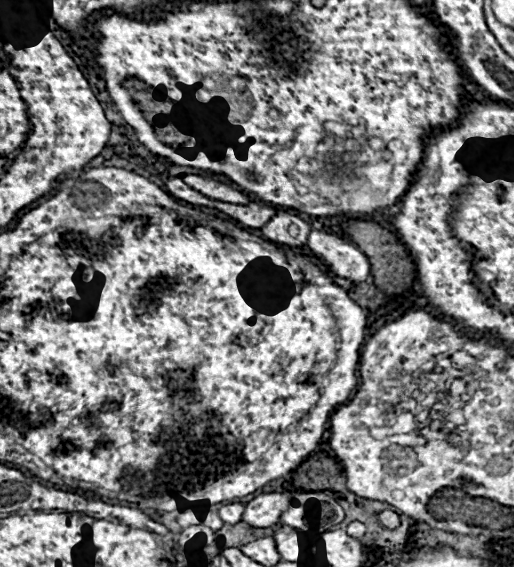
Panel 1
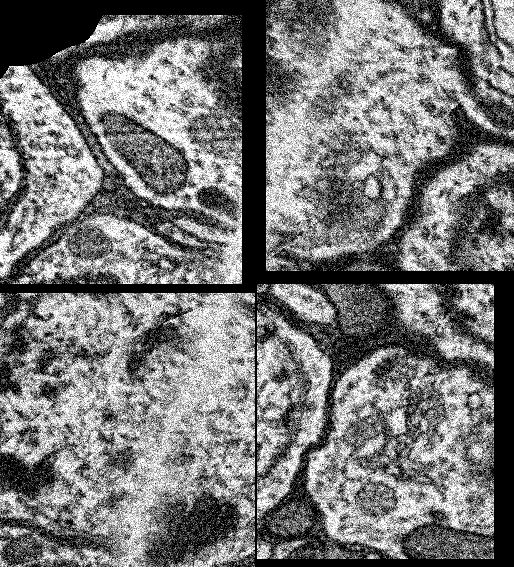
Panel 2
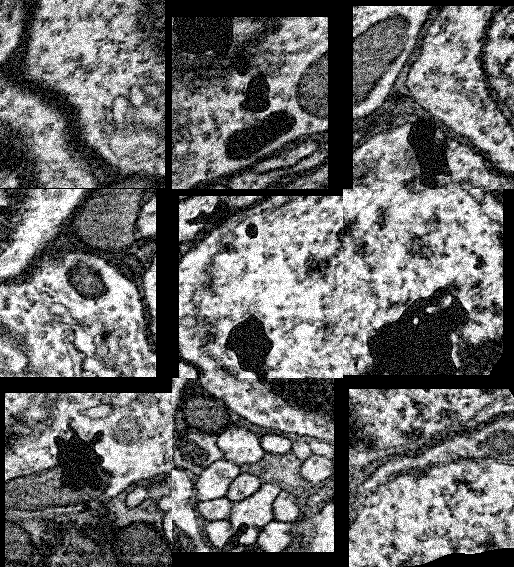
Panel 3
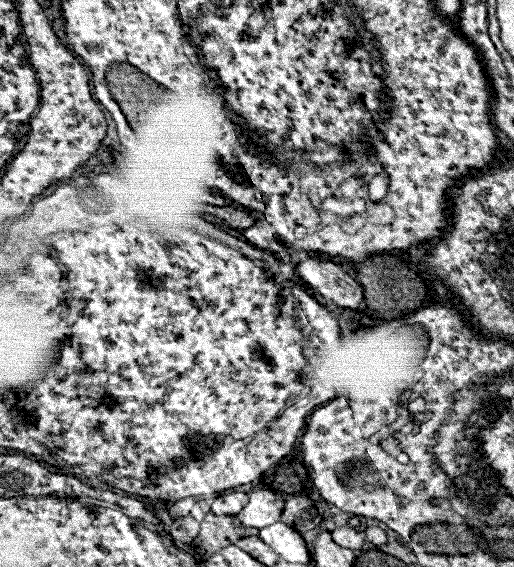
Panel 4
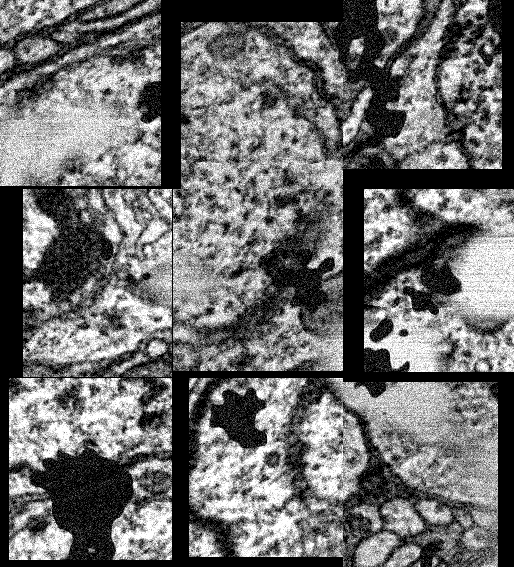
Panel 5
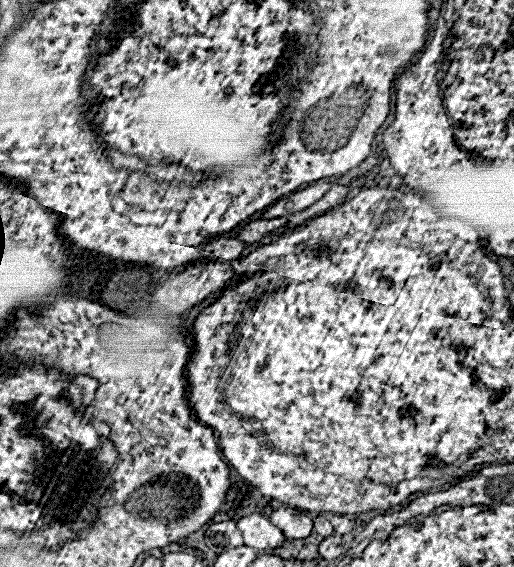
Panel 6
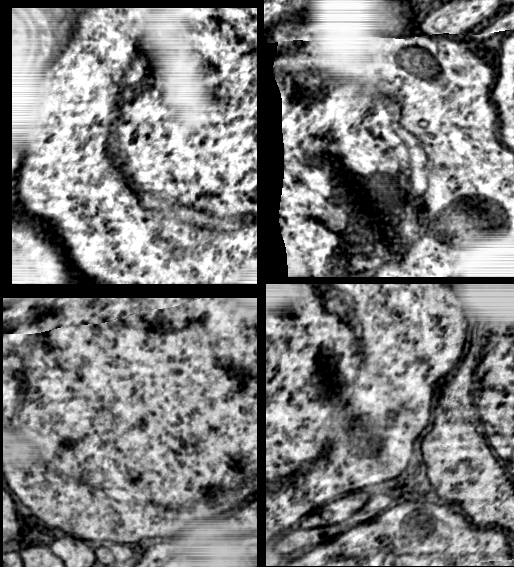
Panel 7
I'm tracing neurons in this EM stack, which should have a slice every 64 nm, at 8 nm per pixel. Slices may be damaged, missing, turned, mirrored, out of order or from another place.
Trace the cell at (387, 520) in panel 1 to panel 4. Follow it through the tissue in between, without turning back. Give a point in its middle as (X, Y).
(376, 536)

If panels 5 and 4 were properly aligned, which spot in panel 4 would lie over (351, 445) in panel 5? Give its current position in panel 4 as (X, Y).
(317, 440)

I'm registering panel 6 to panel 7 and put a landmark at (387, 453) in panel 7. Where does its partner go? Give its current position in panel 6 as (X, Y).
(350, 144)

